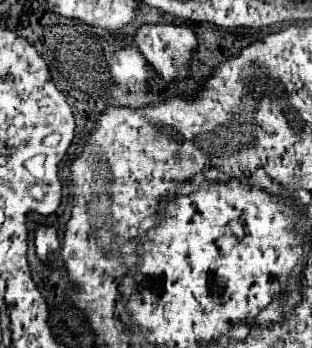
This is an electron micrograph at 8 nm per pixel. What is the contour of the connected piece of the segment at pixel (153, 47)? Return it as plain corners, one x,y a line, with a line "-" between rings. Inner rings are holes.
141,24
133,42
145,60
167,80
185,78
191,64
191,52
197,38
189,26
175,24
-
175,62
175,64
173,64

